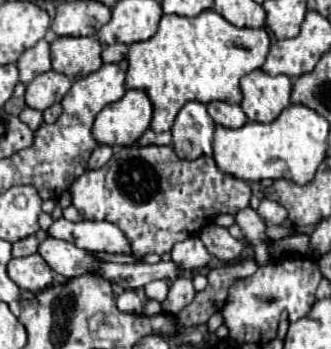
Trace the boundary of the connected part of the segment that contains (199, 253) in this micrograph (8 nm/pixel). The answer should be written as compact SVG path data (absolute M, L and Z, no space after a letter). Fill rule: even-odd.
M191 236L173 246L171 260L175 264L183 266L185 270L201 270L211 260L211 254L207 252L207 248L199 240L199 236Z

